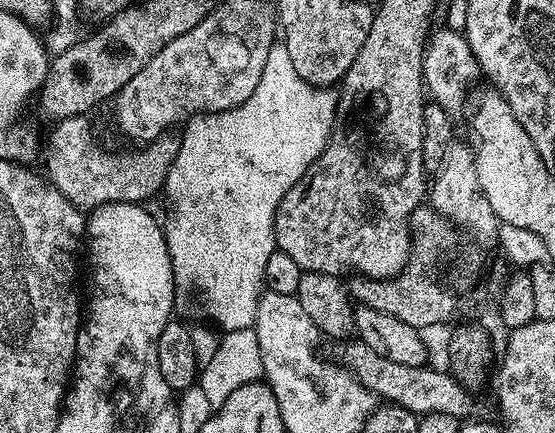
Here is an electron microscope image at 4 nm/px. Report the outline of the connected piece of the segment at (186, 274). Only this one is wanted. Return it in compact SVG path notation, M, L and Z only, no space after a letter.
M275 42L268 50L268 62L264 62L264 74L260 74L260 86L256 86L256 90L252 90L252 98L248 98L248 102L223 112L203 112L191 115L181 129L183 132L180 132L176 162L172 162L164 185L165 195L168 194L174 199L174 224L167 223L164 228L170 265L174 271L174 286L175 289L182 291L183 288L184 291L190 292L195 284L199 294L202 295L202 308L206 311L207 316L205 319L217 325L222 332L254 327L258 313L258 300L264 291L264 266L268 266L268 258L276 250L274 242L276 206L280 206L280 198L284 198L284 194L288 190L292 190L292 186L296 186L296 182L300 182L302 175L312 167L316 158L326 149L330 142L330 134L336 127L339 97L333 96L330 92L333 91L329 87L315 86L302 78L292 66L292 58L288 58L285 44Z

